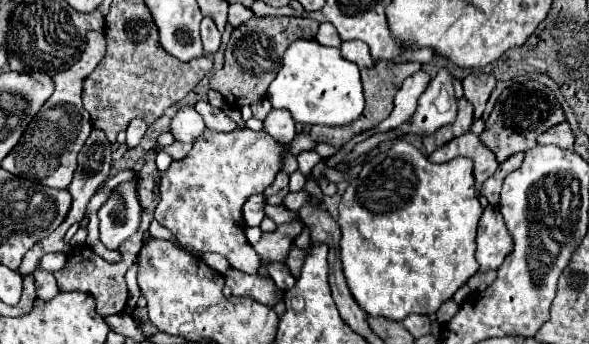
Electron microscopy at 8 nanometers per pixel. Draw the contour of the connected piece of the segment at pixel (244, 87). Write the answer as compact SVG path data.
M253 17L239 25L225 49L225 65L221 71L213 73L209 85L219 91L227 105L241 109L243 105L257 103L265 99L271 81L277 77L283 61L283 53L295 39L315 39L319 23L309 17Z

